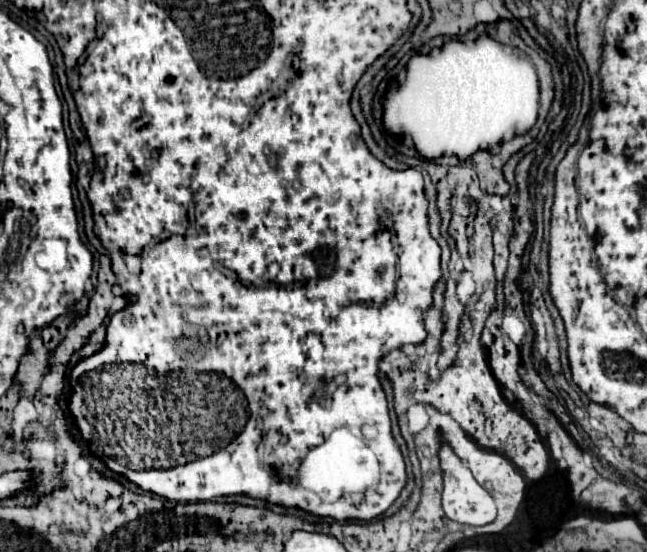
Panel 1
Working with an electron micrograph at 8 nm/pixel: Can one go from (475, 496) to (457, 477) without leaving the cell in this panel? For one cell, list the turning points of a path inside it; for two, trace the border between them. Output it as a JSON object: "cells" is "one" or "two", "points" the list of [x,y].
{"cells":"one","points":[[468,484]]}

